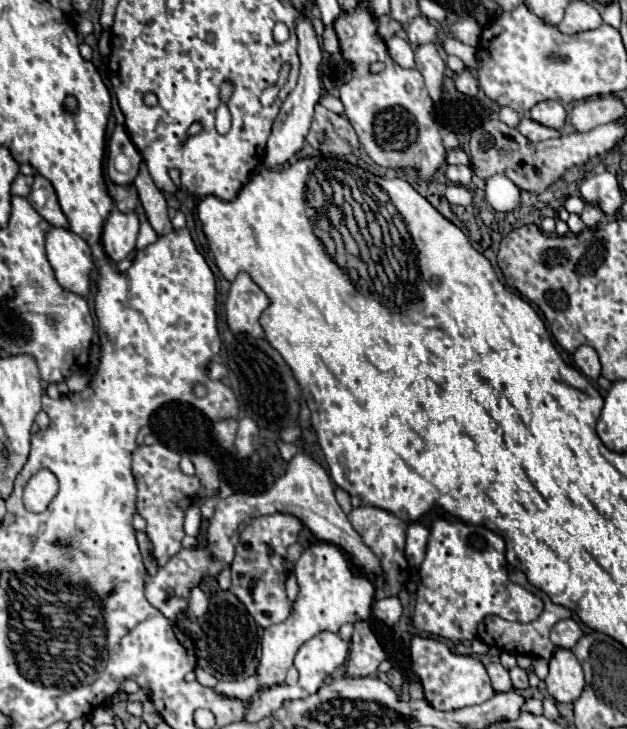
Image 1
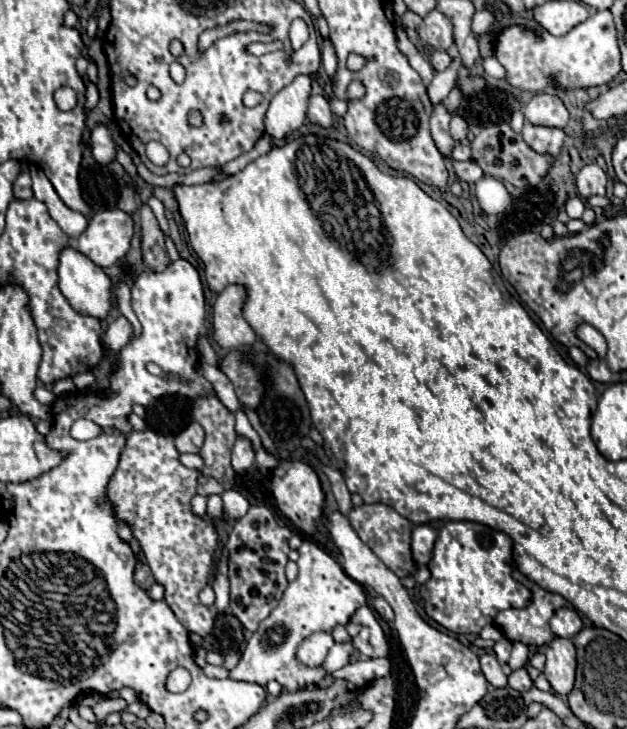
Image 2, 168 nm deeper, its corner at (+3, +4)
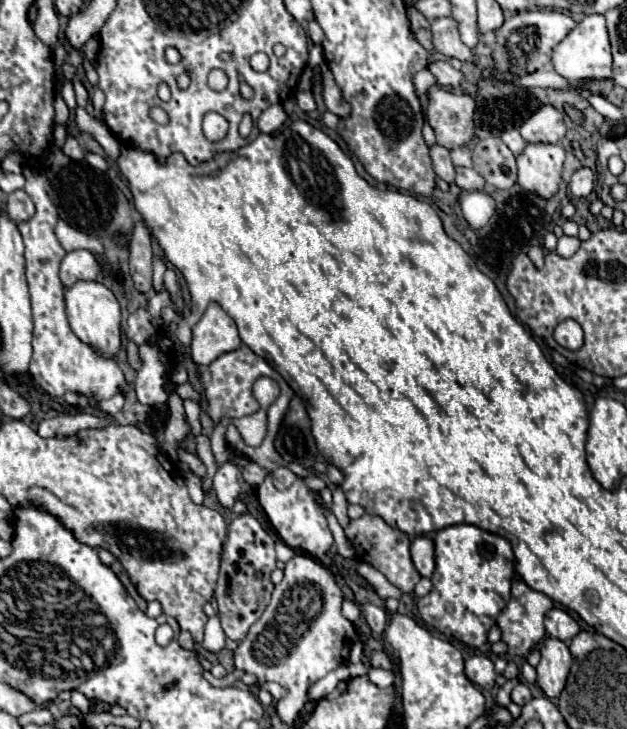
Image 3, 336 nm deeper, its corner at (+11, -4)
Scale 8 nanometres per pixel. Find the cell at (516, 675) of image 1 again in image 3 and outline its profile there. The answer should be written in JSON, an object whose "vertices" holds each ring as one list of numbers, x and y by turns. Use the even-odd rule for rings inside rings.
{"vertices":[[520,682,520,684,512,690,512,702,516,702,516,704,524,706,528,700,532,700,530,690,528,690,528,686,526,686,526,684,522,684,522,682]]}

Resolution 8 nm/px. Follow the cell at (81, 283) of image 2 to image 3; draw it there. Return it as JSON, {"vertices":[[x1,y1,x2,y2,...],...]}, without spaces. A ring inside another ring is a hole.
{"vertices":[[78,280,64,290,64,302,66,302,66,316,74,334,82,342,96,346,104,356,114,358,120,350,122,340,120,340,120,306,112,290,94,280]]}

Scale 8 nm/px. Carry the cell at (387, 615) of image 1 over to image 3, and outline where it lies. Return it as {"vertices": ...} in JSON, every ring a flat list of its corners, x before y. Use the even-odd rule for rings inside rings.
{"vertices":[[366,604,364,606,364,618,368,622,368,626,372,628,372,632,384,632,386,628,386,612,382,606,374,606,374,604]]}

